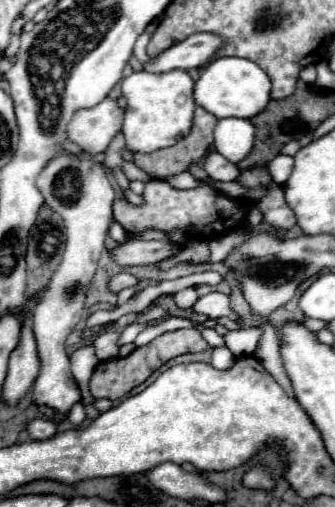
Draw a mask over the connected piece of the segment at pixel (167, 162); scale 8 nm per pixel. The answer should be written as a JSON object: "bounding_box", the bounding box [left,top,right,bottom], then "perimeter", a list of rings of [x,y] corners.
{"bounding_box":[134,106,218,178],"perimeter":[[[198,106],[194,112],[192,130],[186,138],[182,138],[174,146],[150,154],[136,154],[134,164],[156,178],[168,178],[178,172],[184,172],[192,162],[200,162],[202,156],[208,152],[214,142],[212,134],[216,124],[218,118]]]}

